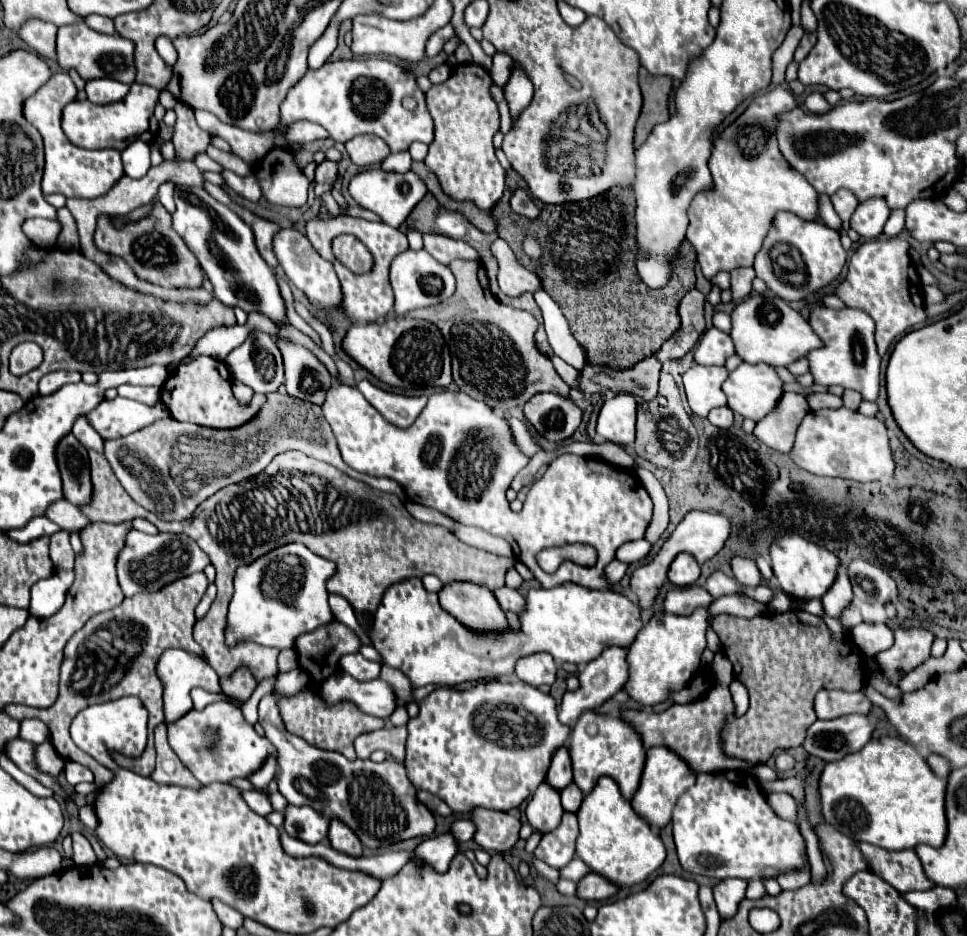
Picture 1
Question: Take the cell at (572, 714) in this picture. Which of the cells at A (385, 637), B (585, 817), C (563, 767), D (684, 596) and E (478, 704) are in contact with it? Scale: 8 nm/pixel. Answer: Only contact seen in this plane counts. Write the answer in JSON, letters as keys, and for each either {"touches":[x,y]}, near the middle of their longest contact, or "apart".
{"A":{"touches":[602,653]},"B":"apart","C":"apart","D":"apart","E":{"touches":[561,721]}}

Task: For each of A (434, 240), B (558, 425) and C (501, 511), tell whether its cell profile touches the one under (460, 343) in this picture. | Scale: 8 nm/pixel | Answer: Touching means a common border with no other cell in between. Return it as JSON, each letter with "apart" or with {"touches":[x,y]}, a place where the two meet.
{"A":{"touches":[462,258]},"B":{"touches":[546,392]},"C":{"touches":[480,401]}}

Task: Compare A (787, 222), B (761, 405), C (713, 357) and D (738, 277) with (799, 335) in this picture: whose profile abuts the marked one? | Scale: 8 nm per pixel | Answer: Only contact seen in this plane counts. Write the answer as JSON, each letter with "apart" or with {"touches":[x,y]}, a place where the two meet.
{"A":{"touches":[778,295]},"B":{"touches":[758,363]},"C":{"touches":[733,342]},"D":{"touches":[745,297]}}

